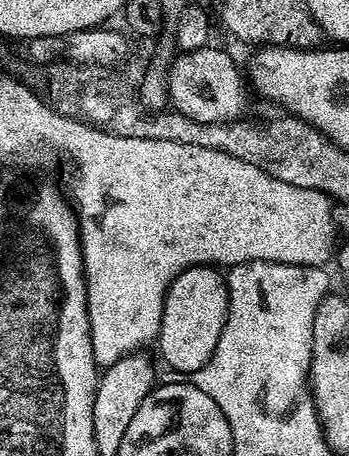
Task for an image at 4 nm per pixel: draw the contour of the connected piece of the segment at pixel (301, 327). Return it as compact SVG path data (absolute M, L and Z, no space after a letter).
M248 261L238 263L225 272L224 278L228 297L230 298L230 312L226 315L226 324L220 333L220 341L206 362L210 366L210 392L208 397L220 405L228 425L232 429L232 437L238 435L318 435L318 423L314 423L314 411L310 411L310 399L306 399L306 387L302 387L302 371L310 367L310 358L314 353L314 318L318 306L323 299L331 294L330 275L326 267L301 267L287 263L273 263L272 261Z

